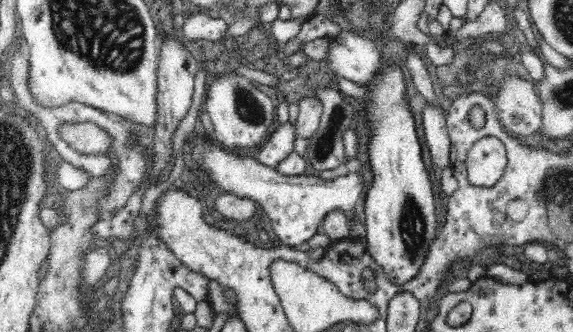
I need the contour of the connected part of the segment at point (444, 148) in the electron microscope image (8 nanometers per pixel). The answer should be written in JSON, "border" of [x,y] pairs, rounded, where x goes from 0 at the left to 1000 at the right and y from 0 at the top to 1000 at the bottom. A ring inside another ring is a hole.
{"border":[[[749,313],[736,334],[742,428],[756,494],[773,509],[780,506],[784,503],[785,416],[778,383],[778,346],[770,328],[759,328]]]}

